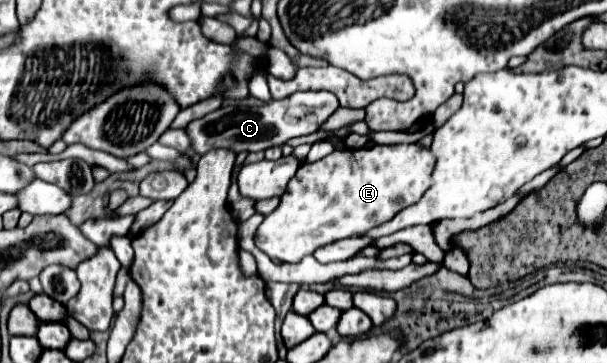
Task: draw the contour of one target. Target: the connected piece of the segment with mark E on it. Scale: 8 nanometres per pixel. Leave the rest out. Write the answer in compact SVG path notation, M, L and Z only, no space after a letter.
M418 143L410 145L374 145L372 149L346 149L334 151L316 163L304 163L294 179L288 183L288 191L280 197L278 209L274 209L256 231L254 243L274 261L298 263L304 255L314 253L314 249L364 233L382 221L392 219L400 209L416 203L422 193L430 187L430 173L434 169L434 155Z

